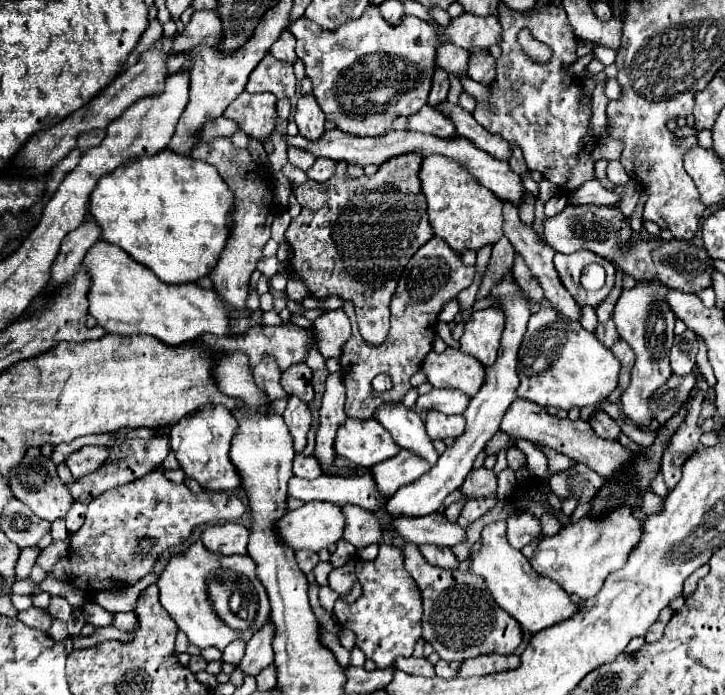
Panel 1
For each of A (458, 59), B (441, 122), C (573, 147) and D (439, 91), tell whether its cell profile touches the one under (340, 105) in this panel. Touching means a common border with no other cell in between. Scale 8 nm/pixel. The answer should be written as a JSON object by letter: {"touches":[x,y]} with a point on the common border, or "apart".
{"A":{"touches":[450,44]},"B":{"touches":[419,110]},"C":{"touches":[501,27]},"D":{"touches":[431,85]}}

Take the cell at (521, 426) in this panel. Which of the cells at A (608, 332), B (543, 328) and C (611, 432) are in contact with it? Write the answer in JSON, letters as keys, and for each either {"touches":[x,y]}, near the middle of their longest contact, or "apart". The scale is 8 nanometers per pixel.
{"A":"apart","B":{"touches":[532,401]},"C":{"touches":[598,435]}}

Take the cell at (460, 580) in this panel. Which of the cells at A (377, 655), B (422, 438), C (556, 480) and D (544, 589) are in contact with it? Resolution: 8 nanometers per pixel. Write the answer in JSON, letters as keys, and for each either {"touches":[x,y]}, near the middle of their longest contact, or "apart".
{"A":{"touches":[418,590]},"B":"apart","C":"apart","D":{"touches":[495,600]}}

